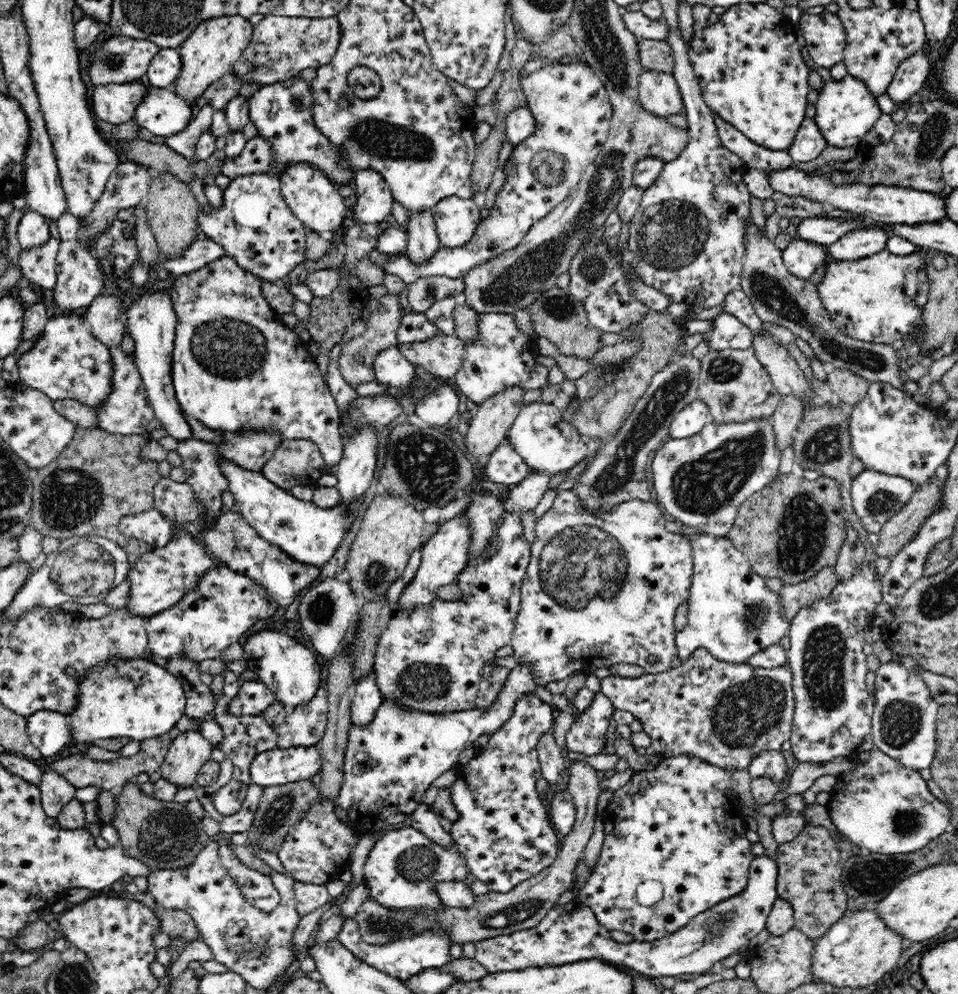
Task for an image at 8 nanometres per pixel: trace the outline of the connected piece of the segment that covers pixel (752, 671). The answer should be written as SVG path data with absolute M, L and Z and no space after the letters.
M696 648L690 659L666 672L646 673L640 678L611 674L601 680L601 692L611 700L613 709L632 714L642 725L642 732L651 738L650 752L664 759L695 756L706 764L733 772L746 769L761 752L781 751L781 744L790 738L796 706L791 678L787 664L776 668L754 668L748 663L718 660L706 648Z

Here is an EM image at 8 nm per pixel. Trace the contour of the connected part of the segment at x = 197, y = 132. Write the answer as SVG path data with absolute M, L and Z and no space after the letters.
M200 103L200 112L194 122L190 122L182 132L164 136L164 145L169 146L174 152L182 155L190 165L196 165L198 162L196 155L196 144L208 128L210 128L214 108L208 103Z

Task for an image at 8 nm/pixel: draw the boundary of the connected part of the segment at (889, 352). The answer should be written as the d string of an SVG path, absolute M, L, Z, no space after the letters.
M751 218L745 224L746 247L738 288L751 300L761 322L788 328L794 336L808 343L820 361L832 362L836 368L850 370L871 383L882 382L897 389L902 388L903 383L899 380L901 356L892 345L868 342L846 335L826 311L817 284L810 279L805 281L794 276L784 264L782 251L775 247L775 243L765 232Z

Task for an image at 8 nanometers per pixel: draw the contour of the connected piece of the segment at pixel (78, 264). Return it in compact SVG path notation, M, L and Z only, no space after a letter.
M70 211L63 212L56 220L58 225L59 251L56 258L56 284L53 288L53 301L56 310L65 310L68 313L77 313L84 310L98 296L103 293L103 272L97 263L94 253L90 253L81 242L78 233L81 230L80 219Z

